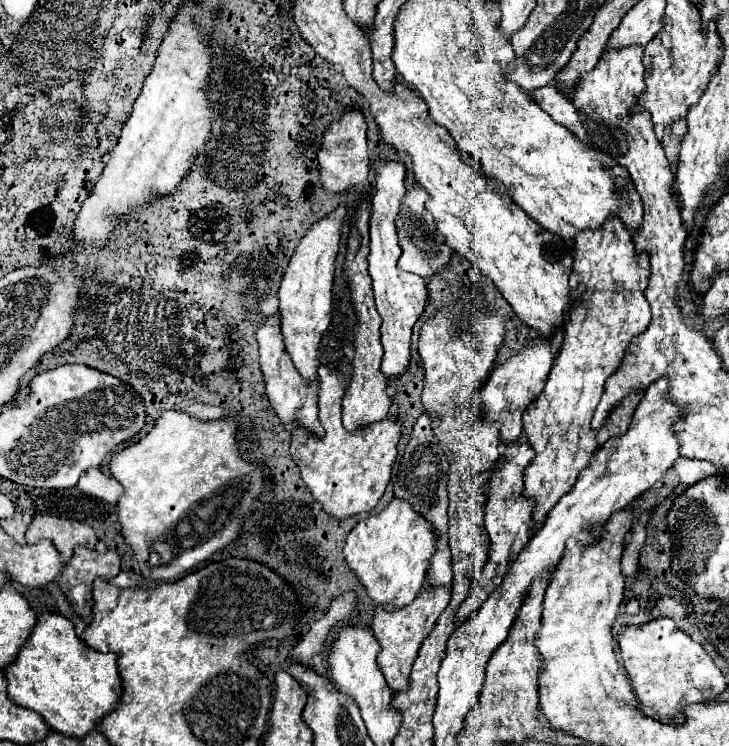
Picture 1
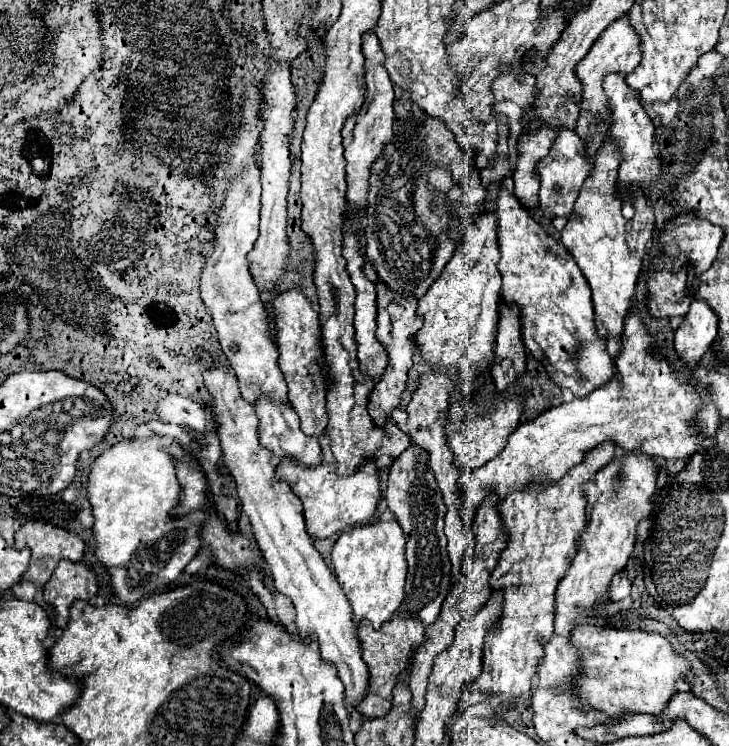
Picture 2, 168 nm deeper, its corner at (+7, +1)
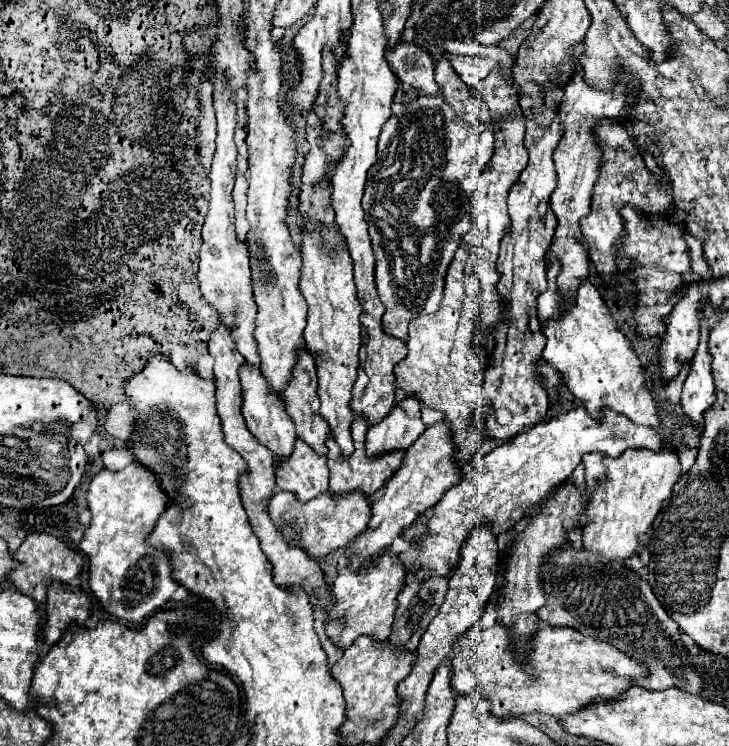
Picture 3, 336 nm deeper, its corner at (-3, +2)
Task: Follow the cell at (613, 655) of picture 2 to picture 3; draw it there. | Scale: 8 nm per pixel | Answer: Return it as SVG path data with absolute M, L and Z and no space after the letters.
M500 624L492 628L470 626L456 640L448 658L452 666L452 688L460 694L478 690L490 700L496 716L540 712L560 718L578 712L596 696L616 698L632 686L632 676L638 678L646 674L644 664L628 658L614 646L582 636L572 628L550 628L546 624L542 624L540 630L536 630L536 638L532 638L532 676L524 666L514 662L514 654L508 650L508 630Z

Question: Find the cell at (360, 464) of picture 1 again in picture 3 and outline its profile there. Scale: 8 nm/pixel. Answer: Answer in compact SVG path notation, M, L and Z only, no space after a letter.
M276 492L270 498L268 512L278 528L282 528L282 524L292 528L292 532L286 536L290 546L300 546L304 552L308 552L308 556L320 560L330 552L348 546L348 542L352 542L360 532L366 530L370 518L370 504L368 498L358 492L344 494L342 498L330 498L330 494L324 492L310 502L300 502L290 492Z

